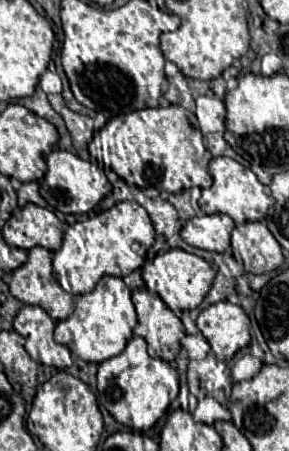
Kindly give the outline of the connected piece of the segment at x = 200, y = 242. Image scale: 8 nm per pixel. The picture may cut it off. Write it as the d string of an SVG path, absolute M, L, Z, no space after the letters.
M214 213L214 215L200 215L192 217L182 227L182 239L198 249L222 253L230 247L230 233L234 229L234 221L228 215Z

